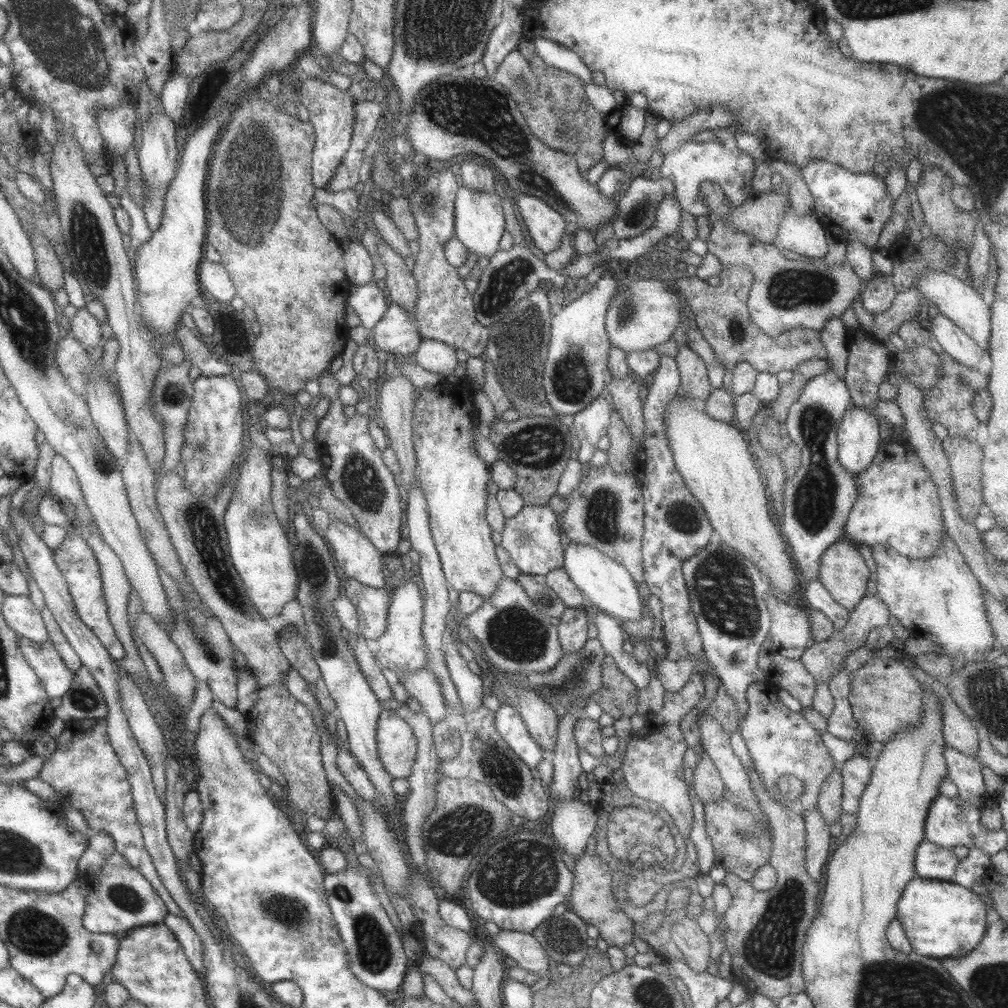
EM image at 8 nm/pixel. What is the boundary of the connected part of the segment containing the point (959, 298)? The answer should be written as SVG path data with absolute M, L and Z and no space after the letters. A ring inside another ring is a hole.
M925 271L916 278L916 287L924 299L936 305L937 310L955 326L962 328L981 348L987 351L990 337L990 306L968 282L943 271Z

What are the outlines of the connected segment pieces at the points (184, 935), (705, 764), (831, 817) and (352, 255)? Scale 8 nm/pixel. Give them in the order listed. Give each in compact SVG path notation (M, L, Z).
M171 913L164 916L162 923L175 935L187 960L202 978L204 974L202 967L203 945L189 923L184 918Z
M696 752L698 759L693 773L693 787L696 796L704 803L714 801L724 794L724 782L706 753Z
M837 767L833 772L828 774L828 777L821 785L816 809L819 811L823 822L829 827L834 822L839 820L842 808L842 778Z
M352 238L344 253L344 273L351 285L373 282L373 262L365 246Z

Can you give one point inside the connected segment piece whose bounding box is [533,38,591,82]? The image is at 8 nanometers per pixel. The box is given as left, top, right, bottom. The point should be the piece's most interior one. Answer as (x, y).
(552, 54)

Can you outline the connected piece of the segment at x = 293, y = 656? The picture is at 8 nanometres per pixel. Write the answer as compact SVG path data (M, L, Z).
M293 630L282 632L282 634L278 634L278 637L280 650L289 666L313 689L320 673L304 638L301 638L298 632L293 632Z

